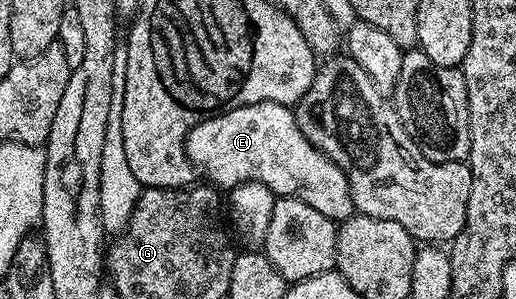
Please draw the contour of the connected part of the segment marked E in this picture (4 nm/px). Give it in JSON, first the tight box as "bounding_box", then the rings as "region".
{"bounding_box":[185,101,354,221],"region":[[[263,101],[255,105],[243,105],[220,115],[212,115],[189,130],[185,138],[185,152],[198,172],[206,175],[208,182],[218,189],[232,189],[242,183],[262,183],[277,197],[298,199],[323,217],[334,221],[344,221],[354,214],[351,189],[347,177],[339,165],[335,165],[319,149],[307,141],[297,124],[296,114],[284,103]]]}

